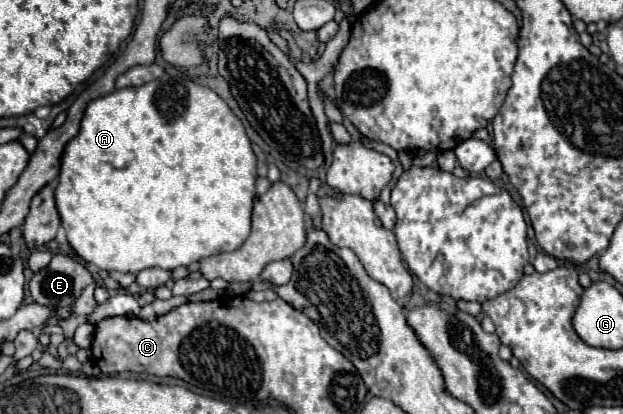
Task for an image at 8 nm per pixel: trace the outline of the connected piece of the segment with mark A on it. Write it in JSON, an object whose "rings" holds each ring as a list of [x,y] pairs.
{"rings":[[[164,75],[146,85],[118,89],[110,95],[90,101],[80,125],[80,133],[66,145],[66,151],[62,155],[62,167],[60,167],[58,187],[56,187],[56,207],[72,249],[86,263],[92,263],[104,271],[120,271],[120,273],[134,273],[134,275],[148,267],[174,271],[176,267],[190,267],[204,257],[212,257],[224,251],[234,251],[246,241],[246,237],[250,235],[250,215],[252,215],[252,203],[256,197],[256,187],[254,187],[256,177],[258,177],[256,155],[252,151],[250,139],[240,119],[230,111],[226,101],[220,99],[210,87],[198,85],[186,77]]]}

